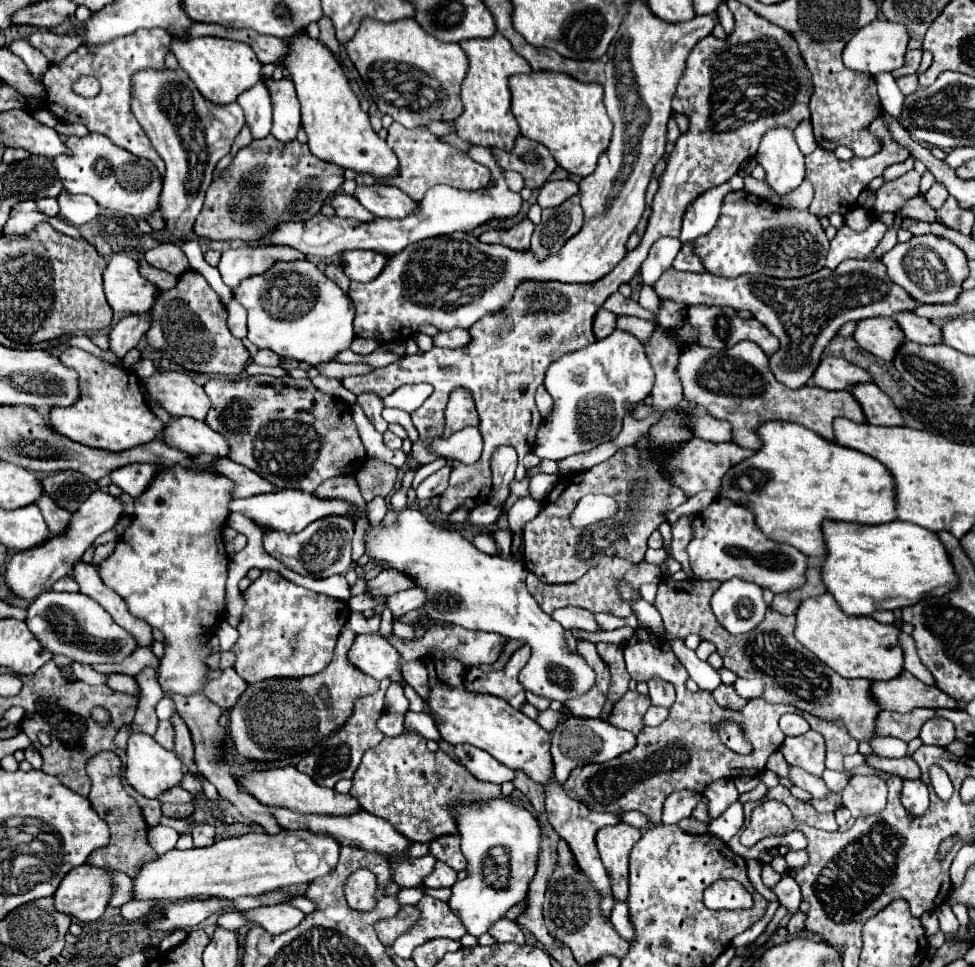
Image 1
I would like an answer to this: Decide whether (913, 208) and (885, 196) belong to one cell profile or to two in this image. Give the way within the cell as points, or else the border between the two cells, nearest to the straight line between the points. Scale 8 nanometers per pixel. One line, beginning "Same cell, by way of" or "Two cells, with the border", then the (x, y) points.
Two cells, with the border (895, 214), (908, 199), (911, 199), (919, 192)

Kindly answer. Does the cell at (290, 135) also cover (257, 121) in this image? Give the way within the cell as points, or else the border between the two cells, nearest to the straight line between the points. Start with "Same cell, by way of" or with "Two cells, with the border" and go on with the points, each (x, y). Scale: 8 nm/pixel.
Two cells, with the border (263, 80), (263, 82), (266, 84), (266, 87), (268, 88), (271, 104), (273, 107), (273, 121), (271, 134)

